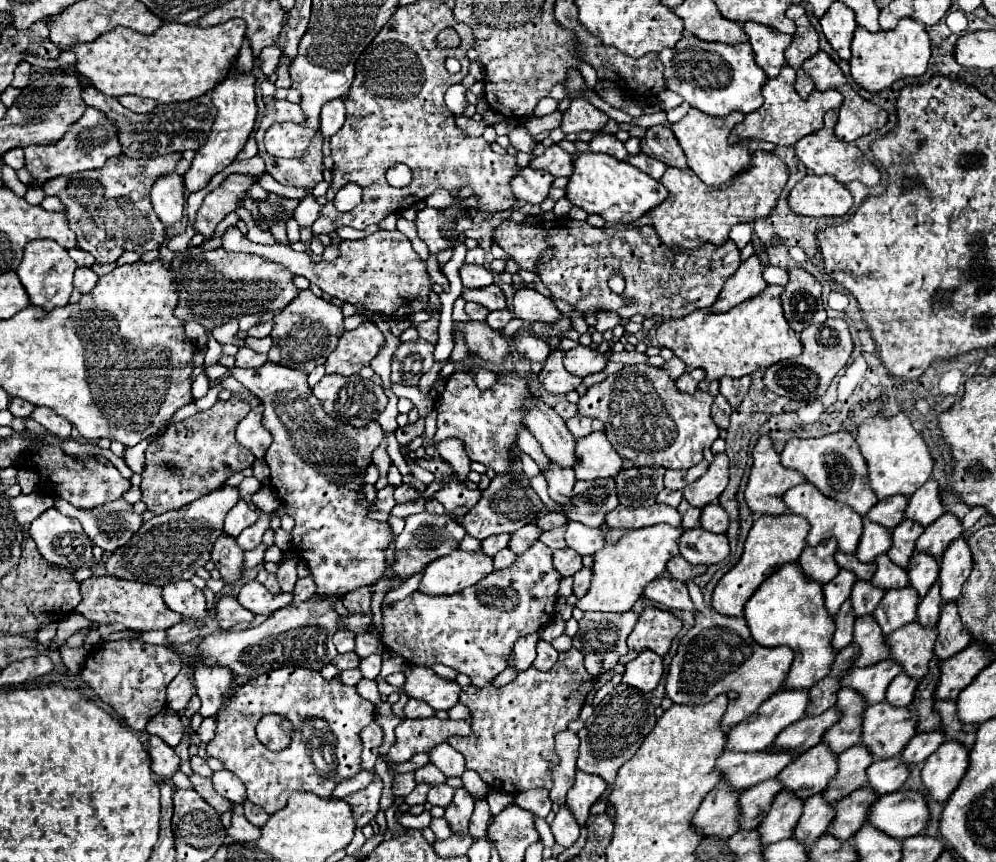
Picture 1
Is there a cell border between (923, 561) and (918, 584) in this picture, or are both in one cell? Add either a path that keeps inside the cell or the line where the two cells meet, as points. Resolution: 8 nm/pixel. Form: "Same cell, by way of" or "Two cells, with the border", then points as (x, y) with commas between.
Same cell, by way of (920, 573)

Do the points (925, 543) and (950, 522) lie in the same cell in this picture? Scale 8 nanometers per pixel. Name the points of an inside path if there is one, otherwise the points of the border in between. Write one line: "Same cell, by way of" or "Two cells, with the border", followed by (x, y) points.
Same cell, by way of (935, 529)

